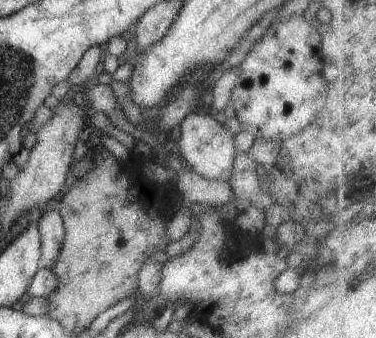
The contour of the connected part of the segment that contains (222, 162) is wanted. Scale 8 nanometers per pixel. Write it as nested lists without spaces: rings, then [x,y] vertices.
[[[190,113],[181,123],[177,153],[185,158],[184,165],[208,180],[228,181],[233,173],[235,156],[239,152],[234,135],[210,114]]]

